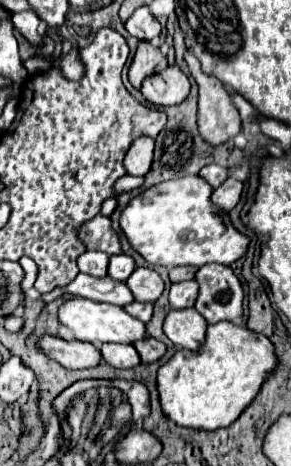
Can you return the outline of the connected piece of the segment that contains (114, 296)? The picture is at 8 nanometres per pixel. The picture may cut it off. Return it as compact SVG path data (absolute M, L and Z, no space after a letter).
M78 273L78 277L68 287L44 293L40 299L44 303L48 303L48 301L54 301L56 297L60 297L62 293L70 293L70 295L76 295L76 297L86 297L86 299L92 299L92 301L112 303L112 305L120 305L120 307L134 301L134 297L132 297L130 289L126 287L126 283L114 281L110 277L96 279L96 277L86 275L86 273Z

